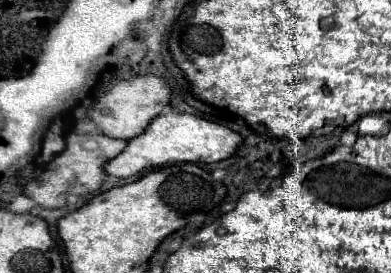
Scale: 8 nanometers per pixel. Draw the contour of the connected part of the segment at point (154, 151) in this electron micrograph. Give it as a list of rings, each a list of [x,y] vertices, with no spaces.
[[[166,113],[156,117],[140,137],[128,139],[128,149],[124,153],[116,155],[108,165],[104,165],[104,171],[114,177],[136,177],[144,173],[146,169],[176,165],[176,163],[216,163],[226,157],[230,157],[242,137],[228,127],[220,123],[212,123],[188,113]]]

